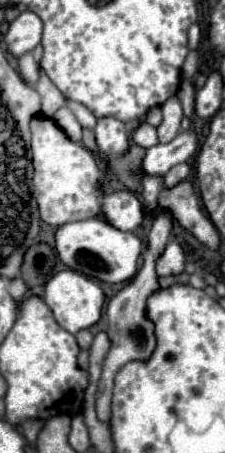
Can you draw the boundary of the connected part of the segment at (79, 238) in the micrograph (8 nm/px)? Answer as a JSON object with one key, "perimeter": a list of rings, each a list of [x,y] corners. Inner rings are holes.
{"perimeter":[[[84,219],[66,223],[56,229],[56,253],[64,265],[84,273],[88,277],[100,279],[104,283],[122,283],[136,275],[138,257],[142,253],[142,241],[134,233],[124,233],[114,229],[110,223],[100,219]]]}

